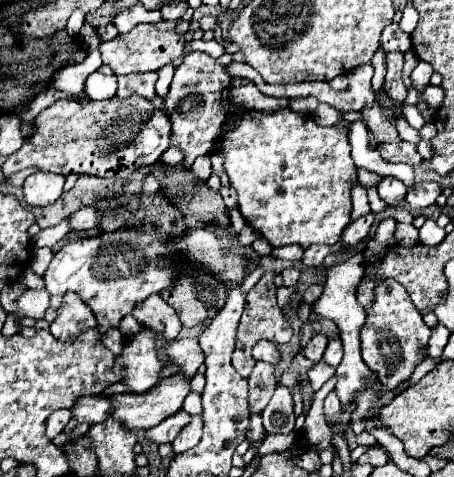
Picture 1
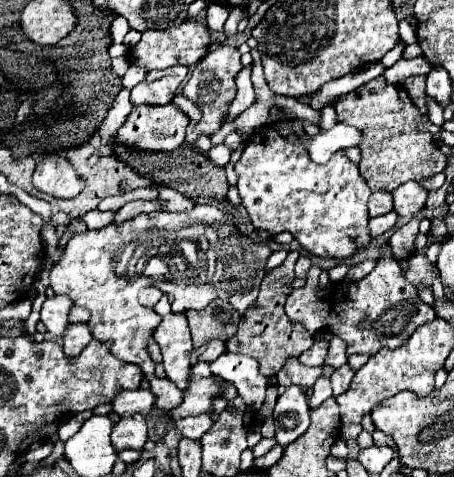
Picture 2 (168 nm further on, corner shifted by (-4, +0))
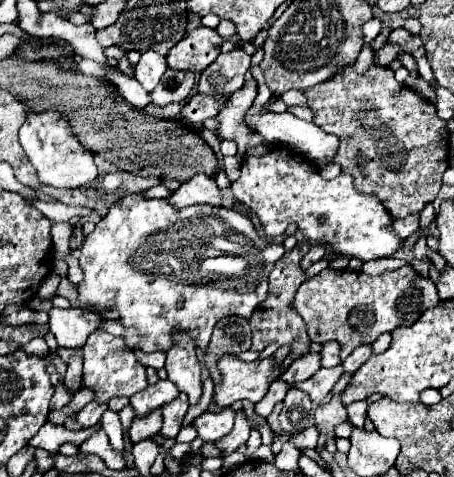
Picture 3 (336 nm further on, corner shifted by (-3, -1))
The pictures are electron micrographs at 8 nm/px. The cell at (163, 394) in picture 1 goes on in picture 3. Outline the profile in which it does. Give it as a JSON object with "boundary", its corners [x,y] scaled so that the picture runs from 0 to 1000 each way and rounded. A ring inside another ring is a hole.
{"boundary":[[[493,746],[480,759],[480,776],[493,797],[471,809],[471,834],[485,855],[511,851],[524,839],[573,843],[590,822],[590,809],[617,792],[621,763],[608,763],[599,746],[564,759],[533,759],[520,746]]]}

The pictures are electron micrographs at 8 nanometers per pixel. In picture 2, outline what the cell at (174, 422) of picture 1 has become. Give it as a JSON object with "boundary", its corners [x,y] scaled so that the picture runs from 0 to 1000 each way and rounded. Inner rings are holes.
{"boundary":[[[434,870],[434,874],[407,874],[385,887],[385,904],[394,916],[416,916],[416,920],[443,920],[443,912],[465,895],[465,874],[460,870]]]}

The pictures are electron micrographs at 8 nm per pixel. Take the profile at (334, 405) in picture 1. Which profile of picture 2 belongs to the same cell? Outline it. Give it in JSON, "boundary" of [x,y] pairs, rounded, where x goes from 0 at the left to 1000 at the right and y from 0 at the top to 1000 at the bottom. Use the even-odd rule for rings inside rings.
{"boundary":[[[756,765],[747,774],[738,774],[738,782],[729,786],[729,803],[733,803],[733,832],[760,824],[760,816],[769,811],[773,795],[778,795],[778,778],[769,774],[769,765]]]}

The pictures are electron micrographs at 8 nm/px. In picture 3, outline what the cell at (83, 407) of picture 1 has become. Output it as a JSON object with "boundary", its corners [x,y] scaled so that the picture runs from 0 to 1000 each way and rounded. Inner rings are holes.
{"boundary":[[[348,797],[344,805],[330,805],[326,813],[317,813],[313,822],[300,822],[286,834],[286,847],[295,851],[295,864],[313,872],[361,847],[374,847],[379,839],[392,834],[392,826],[396,818],[388,813],[388,805],[379,805],[374,797]]]}

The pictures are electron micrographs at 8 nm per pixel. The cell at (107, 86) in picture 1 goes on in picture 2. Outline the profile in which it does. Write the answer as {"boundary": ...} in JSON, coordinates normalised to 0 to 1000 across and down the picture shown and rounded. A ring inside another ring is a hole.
{"boundary":[[[293,140],[293,145],[284,145],[284,153],[271,161],[271,182],[297,182],[311,166],[315,166],[315,157],[319,157],[319,149],[311,149],[311,145],[302,145],[302,140]]]}

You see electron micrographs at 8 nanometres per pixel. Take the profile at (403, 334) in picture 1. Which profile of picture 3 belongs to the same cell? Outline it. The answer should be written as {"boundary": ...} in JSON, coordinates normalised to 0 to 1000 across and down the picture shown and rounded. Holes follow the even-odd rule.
{"boundary":[[[885,558],[837,579],[718,562],[656,604],[648,646],[670,667],[683,713],[700,721],[740,713],[753,730],[749,751],[762,755],[780,730],[793,721],[819,721],[841,696],[863,696],[877,683],[907,683],[934,650],[956,646],[965,633],[960,595],[947,583],[925,579],[907,558]],[[815,658],[824,658],[819,683]]]}

